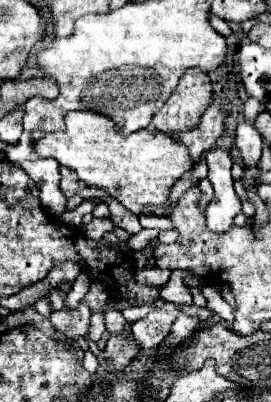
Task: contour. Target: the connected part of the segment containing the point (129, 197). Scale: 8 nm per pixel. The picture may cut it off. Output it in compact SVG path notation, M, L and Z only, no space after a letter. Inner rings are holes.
M92 110L70 112L66 116L66 132L44 134L40 142L34 142L34 150L40 156L56 158L62 166L70 166L82 182L106 190L134 214L154 216L150 206L168 208L172 186L194 168L188 148L168 134L160 130L136 130L124 136L110 116Z

